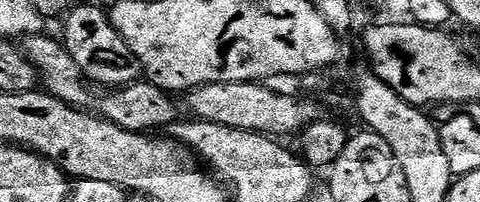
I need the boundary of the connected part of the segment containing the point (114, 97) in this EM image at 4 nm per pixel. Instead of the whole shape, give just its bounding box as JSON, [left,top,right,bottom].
[21,33,180,133]

